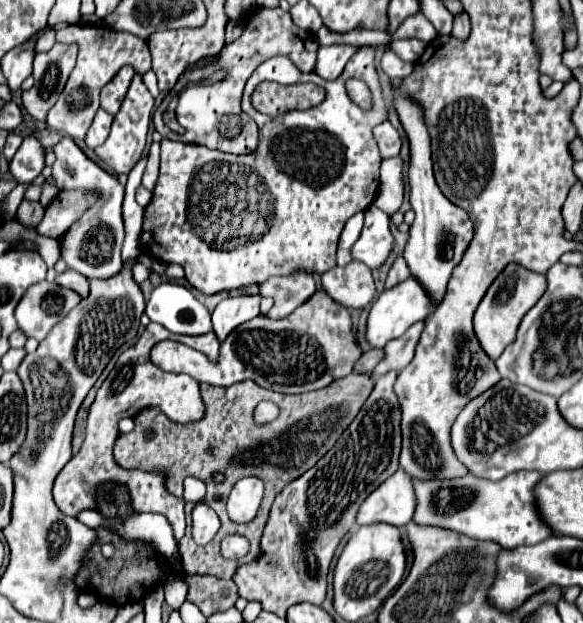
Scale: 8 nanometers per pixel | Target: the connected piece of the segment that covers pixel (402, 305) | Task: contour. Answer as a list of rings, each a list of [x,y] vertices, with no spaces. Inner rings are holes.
[[[411,276],[405,282],[397,284],[391,290],[385,290],[373,304],[367,316],[367,328],[365,328],[365,340],[373,346],[373,348],[383,348],[389,340],[399,338],[407,332],[409,326],[413,326],[419,320],[425,320],[431,312],[433,304],[429,302],[427,294],[423,294],[421,284]]]

